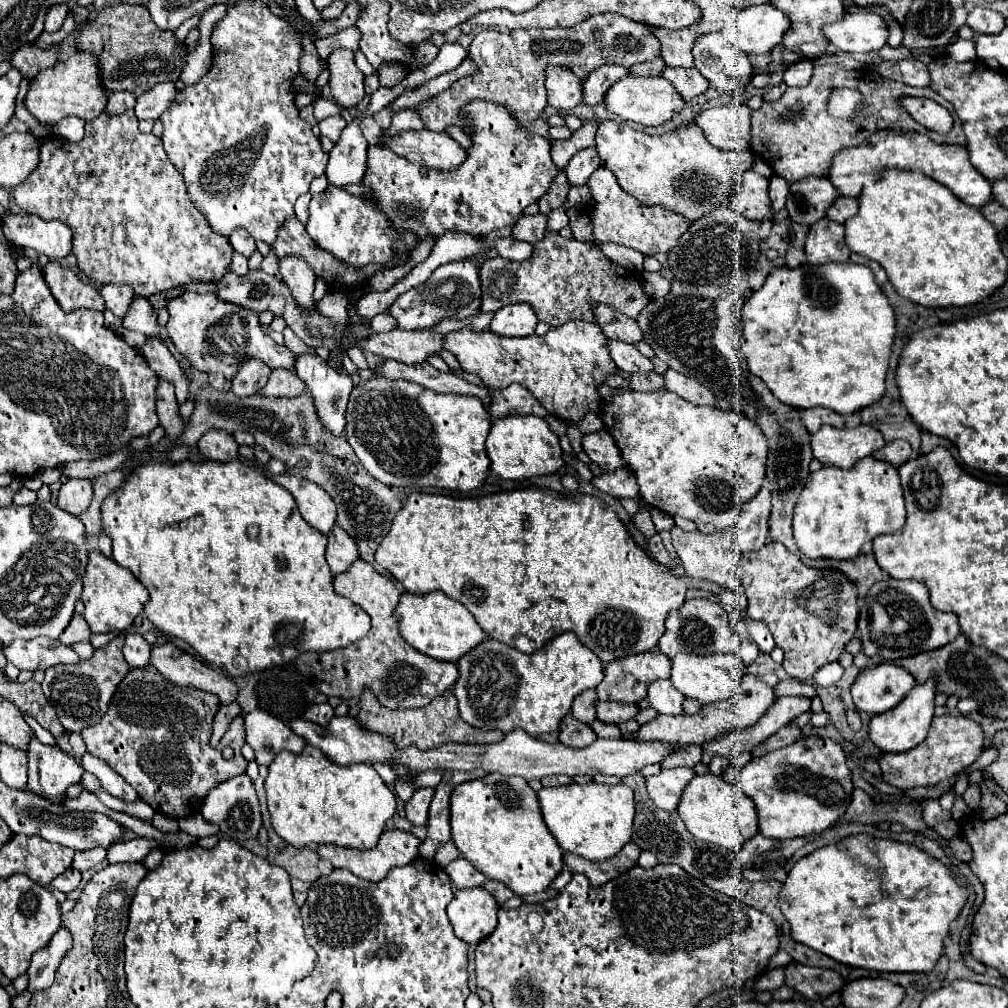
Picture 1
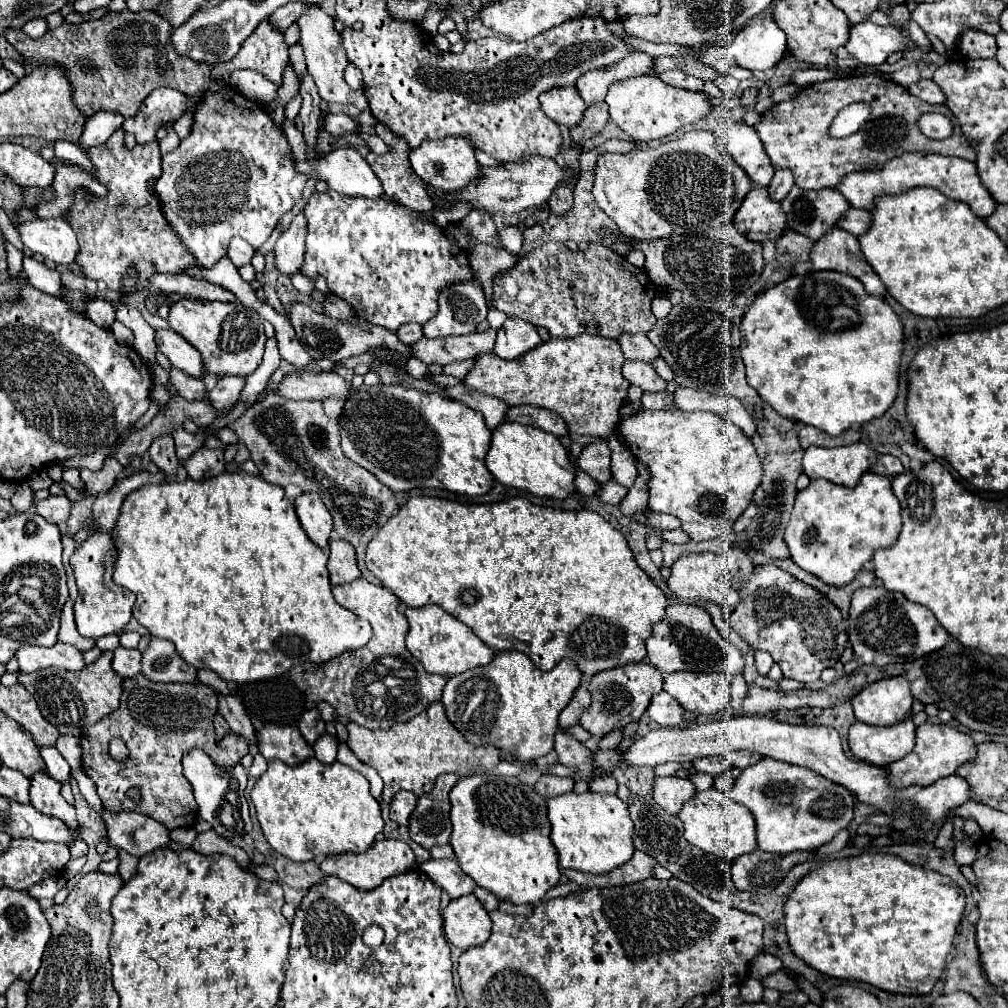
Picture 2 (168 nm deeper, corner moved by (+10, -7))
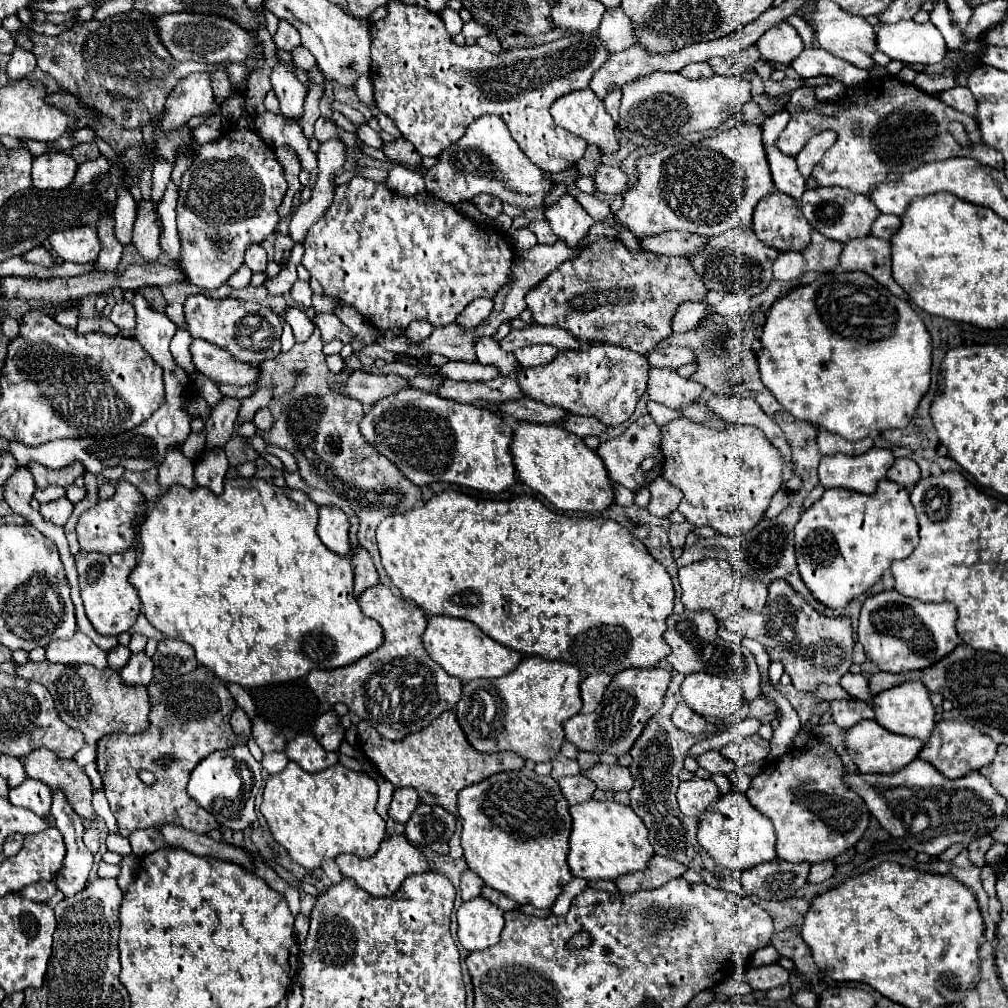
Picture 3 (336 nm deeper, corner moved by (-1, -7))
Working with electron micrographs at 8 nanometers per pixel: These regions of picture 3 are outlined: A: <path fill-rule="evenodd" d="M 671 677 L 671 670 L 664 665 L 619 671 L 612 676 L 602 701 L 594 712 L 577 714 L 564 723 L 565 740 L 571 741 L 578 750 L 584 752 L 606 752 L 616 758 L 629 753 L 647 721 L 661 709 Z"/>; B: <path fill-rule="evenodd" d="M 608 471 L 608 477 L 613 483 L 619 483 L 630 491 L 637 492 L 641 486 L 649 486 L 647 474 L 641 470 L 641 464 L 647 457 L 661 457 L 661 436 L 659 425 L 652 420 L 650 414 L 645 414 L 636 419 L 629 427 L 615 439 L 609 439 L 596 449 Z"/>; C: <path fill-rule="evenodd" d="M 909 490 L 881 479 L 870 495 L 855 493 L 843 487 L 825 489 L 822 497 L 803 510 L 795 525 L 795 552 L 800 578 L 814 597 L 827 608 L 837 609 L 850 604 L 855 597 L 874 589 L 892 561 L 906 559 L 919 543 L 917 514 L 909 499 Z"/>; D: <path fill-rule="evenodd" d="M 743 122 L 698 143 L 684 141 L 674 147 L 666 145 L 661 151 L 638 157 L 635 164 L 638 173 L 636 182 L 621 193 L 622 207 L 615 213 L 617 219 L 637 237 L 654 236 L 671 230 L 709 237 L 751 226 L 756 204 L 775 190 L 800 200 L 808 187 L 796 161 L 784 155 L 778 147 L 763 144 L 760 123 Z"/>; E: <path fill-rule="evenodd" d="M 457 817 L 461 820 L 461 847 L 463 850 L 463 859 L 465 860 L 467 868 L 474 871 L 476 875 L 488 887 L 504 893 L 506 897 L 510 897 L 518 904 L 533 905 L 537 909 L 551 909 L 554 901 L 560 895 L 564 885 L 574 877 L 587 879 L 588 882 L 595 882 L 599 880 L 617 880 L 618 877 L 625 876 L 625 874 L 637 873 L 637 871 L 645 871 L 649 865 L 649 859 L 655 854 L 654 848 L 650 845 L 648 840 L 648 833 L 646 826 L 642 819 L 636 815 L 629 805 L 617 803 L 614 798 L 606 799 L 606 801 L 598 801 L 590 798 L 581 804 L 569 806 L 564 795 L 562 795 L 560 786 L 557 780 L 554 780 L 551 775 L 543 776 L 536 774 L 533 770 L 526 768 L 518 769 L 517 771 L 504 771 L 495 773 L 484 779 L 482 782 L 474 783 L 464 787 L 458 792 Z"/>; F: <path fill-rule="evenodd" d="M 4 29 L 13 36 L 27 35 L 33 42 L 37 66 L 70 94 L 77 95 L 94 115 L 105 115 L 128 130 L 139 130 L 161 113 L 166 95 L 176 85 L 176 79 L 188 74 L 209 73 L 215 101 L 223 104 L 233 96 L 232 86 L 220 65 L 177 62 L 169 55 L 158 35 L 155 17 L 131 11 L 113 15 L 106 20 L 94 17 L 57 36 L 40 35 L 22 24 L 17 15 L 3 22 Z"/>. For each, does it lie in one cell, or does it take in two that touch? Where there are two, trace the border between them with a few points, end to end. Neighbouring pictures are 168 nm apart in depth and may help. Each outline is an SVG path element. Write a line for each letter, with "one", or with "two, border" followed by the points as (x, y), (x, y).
A: one
B: one
C: one
D: two, border (765, 145), (764, 153), (775, 189)
E: two, border (569, 806), (571, 829), (566, 862), (573, 875)
F: one

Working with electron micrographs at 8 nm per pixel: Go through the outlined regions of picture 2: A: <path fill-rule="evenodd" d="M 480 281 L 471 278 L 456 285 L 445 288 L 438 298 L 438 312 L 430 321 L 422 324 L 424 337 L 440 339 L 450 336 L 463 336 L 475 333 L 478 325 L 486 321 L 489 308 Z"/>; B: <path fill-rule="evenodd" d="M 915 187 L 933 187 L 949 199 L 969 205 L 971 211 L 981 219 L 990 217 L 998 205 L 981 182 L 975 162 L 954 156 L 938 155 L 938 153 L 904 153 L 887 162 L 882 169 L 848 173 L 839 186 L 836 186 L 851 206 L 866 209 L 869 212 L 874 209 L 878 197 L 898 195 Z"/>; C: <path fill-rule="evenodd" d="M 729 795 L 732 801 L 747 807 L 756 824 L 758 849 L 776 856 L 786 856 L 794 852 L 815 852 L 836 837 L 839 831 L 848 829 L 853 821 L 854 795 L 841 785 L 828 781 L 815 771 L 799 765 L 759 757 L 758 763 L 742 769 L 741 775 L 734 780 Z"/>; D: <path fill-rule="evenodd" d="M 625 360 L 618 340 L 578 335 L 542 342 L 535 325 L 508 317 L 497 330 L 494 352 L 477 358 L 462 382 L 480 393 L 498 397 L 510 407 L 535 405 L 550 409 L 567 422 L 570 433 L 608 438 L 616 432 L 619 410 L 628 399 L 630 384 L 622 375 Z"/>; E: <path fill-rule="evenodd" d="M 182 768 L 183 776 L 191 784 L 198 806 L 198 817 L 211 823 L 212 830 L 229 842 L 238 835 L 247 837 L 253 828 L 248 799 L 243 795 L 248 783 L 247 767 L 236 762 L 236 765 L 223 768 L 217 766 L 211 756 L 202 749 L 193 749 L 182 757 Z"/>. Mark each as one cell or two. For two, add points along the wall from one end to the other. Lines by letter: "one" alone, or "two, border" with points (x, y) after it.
A: one
B: one
C: one
D: two, border (541, 341), (531, 351), (513, 360), (503, 359), (494, 352)
E: one

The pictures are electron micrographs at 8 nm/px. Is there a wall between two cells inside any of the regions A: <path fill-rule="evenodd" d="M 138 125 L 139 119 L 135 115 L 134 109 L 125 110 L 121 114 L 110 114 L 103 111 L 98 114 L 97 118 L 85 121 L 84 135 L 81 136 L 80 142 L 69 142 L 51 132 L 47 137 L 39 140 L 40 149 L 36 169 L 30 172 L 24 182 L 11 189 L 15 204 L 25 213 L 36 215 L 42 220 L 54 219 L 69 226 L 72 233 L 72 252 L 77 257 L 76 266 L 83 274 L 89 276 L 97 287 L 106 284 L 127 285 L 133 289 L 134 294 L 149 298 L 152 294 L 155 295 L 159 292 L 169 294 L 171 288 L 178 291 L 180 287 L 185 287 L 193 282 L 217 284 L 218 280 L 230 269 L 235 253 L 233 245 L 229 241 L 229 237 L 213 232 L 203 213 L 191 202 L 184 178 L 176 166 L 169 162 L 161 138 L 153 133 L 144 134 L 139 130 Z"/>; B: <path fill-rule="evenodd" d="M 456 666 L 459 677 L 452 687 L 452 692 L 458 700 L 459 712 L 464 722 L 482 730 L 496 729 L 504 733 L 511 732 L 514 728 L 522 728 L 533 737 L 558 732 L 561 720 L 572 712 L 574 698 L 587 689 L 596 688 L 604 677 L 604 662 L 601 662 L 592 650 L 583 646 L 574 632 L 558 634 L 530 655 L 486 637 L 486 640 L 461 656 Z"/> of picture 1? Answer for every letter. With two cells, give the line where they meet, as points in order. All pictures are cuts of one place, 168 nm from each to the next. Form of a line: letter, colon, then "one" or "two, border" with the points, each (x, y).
A: one
B: one

